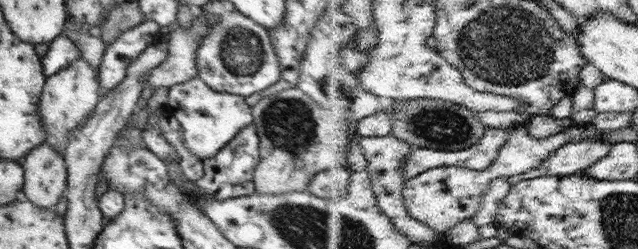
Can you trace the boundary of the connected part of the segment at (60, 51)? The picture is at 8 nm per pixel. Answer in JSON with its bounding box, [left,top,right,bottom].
[41,34,82,77]

